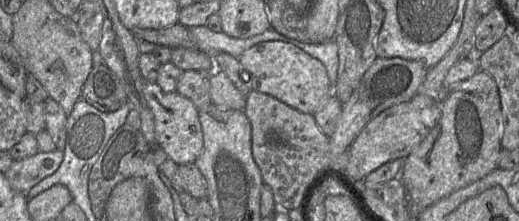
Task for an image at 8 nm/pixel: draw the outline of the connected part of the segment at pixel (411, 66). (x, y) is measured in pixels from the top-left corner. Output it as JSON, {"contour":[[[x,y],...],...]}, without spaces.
{"contour":[[[377,57],[363,75],[349,100],[342,104],[336,129],[329,137],[332,153],[343,154],[347,152],[369,121],[388,108],[411,100],[423,83],[427,72],[428,68],[417,61]]]}

